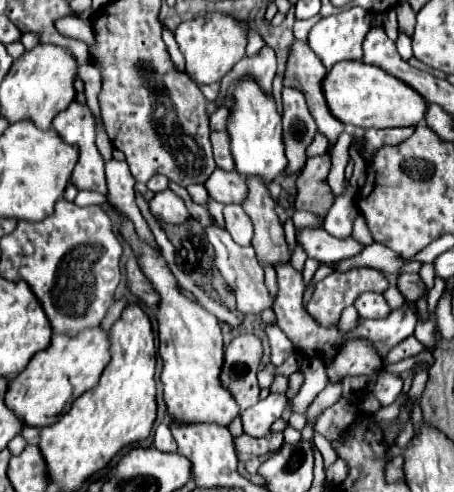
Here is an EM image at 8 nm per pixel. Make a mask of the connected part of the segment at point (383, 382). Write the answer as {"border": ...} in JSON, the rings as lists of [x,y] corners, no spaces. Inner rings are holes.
{"border":[[[384,373],[384,375],[380,375],[380,379],[378,379],[378,383],[376,383],[372,393],[380,401],[382,407],[388,407],[398,399],[400,391],[402,391],[402,379],[398,375]]]}

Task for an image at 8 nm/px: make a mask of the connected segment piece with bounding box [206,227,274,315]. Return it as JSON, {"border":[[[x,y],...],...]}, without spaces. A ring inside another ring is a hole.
{"border":[[[208,227],[206,235],[208,235],[208,241],[214,245],[214,267],[220,271],[224,281],[236,291],[236,311],[260,315],[264,309],[270,309],[274,297],[268,293],[264,285],[264,271],[262,271],[262,265],[258,263],[254,247],[236,245],[230,233],[222,231],[220,227]]]}

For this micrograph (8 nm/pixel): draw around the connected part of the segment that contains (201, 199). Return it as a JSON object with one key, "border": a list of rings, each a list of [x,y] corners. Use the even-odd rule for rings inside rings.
{"border":[[[188,185],[186,189],[188,189],[192,201],[196,201],[196,203],[200,203],[200,205],[206,205],[206,201],[208,201],[208,191],[204,189],[204,185]]]}

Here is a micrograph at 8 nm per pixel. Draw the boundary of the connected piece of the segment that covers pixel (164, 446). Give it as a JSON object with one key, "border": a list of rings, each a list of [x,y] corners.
{"border":[[[162,421],[158,427],[156,427],[156,433],[154,433],[154,447],[158,451],[164,451],[164,453],[174,453],[176,451],[176,441],[170,433],[170,425],[168,421]]]}

